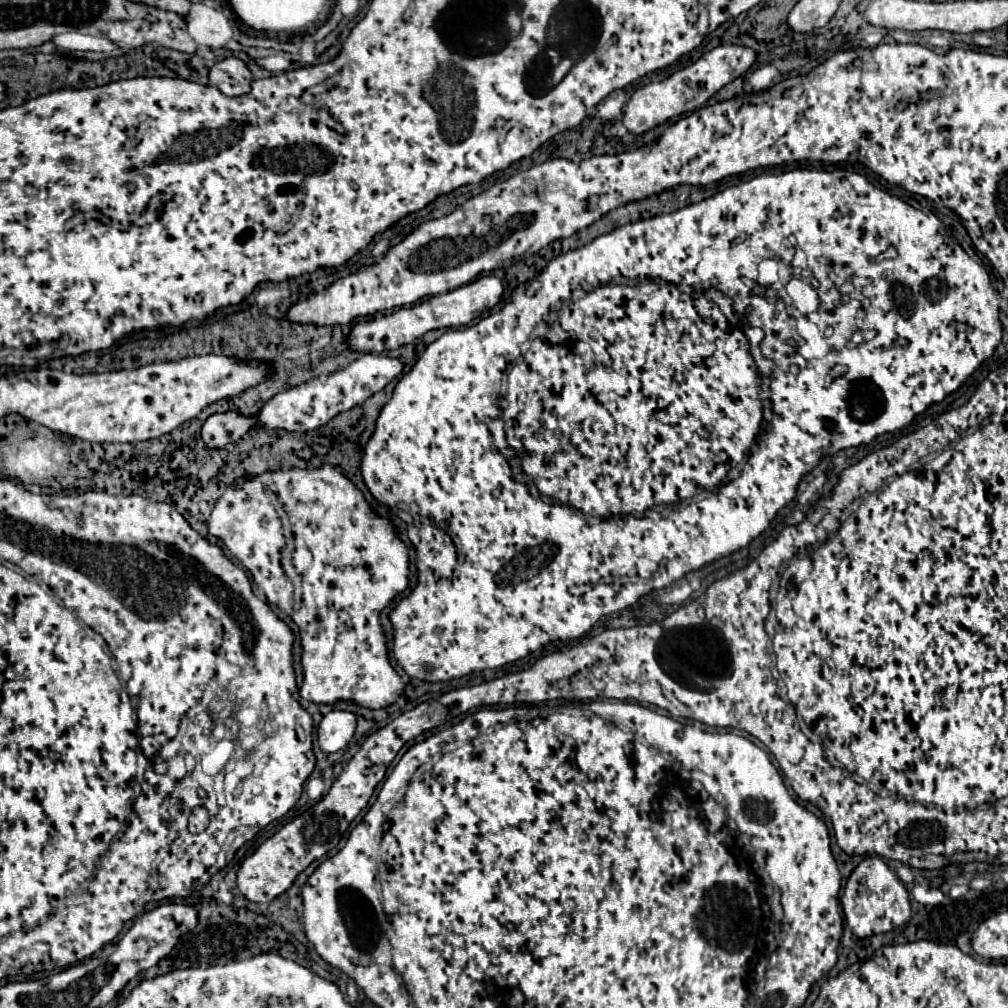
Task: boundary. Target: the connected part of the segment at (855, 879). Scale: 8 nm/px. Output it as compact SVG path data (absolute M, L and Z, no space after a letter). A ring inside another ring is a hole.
M867 856L849 876L845 892L841 896L841 908L845 914L847 926L857 938L869 938L873 934L889 932L905 924L911 916L909 892L895 872L879 856Z

